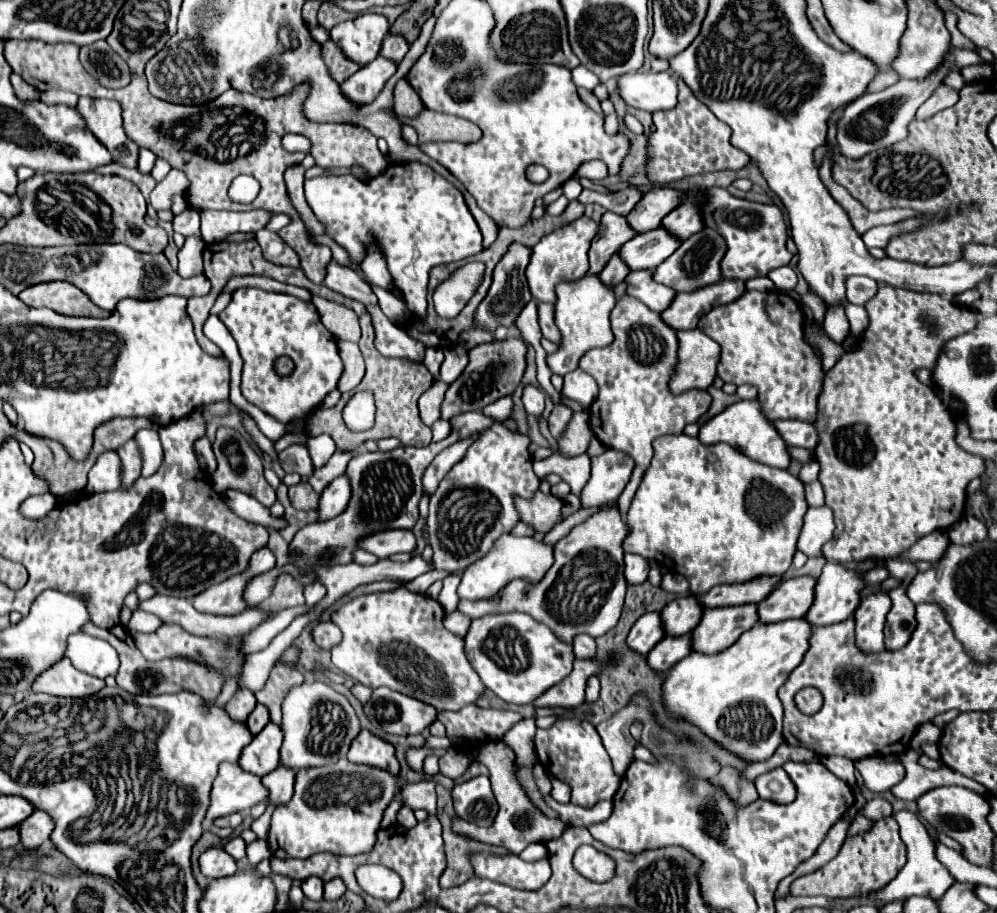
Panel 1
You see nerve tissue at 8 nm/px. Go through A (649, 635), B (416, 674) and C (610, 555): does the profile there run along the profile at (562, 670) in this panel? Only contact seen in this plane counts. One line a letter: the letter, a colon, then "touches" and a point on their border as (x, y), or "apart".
A: apart
B: touches (471, 665)
C: touches (531, 617)

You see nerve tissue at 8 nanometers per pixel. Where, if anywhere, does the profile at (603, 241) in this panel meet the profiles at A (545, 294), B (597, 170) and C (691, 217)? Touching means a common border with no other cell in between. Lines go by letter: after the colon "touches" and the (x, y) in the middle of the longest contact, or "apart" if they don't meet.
A: touches (589, 248)
B: apart
C: apart

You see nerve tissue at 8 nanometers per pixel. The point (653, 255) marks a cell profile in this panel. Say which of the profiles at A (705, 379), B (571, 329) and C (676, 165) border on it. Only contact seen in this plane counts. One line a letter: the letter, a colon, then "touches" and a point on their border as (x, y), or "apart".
A: apart
B: apart
C: apart

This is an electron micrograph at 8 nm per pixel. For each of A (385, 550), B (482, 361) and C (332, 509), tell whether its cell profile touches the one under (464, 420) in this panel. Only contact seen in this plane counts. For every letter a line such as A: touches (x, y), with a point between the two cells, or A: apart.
A: touches (381, 530)
B: touches (463, 412)
C: touches (347, 502)

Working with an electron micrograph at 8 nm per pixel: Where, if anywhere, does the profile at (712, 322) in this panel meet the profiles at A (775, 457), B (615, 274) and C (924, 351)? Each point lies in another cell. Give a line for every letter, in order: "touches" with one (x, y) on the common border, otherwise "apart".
A: touches (762, 411)
B: apart
C: touches (817, 397)

